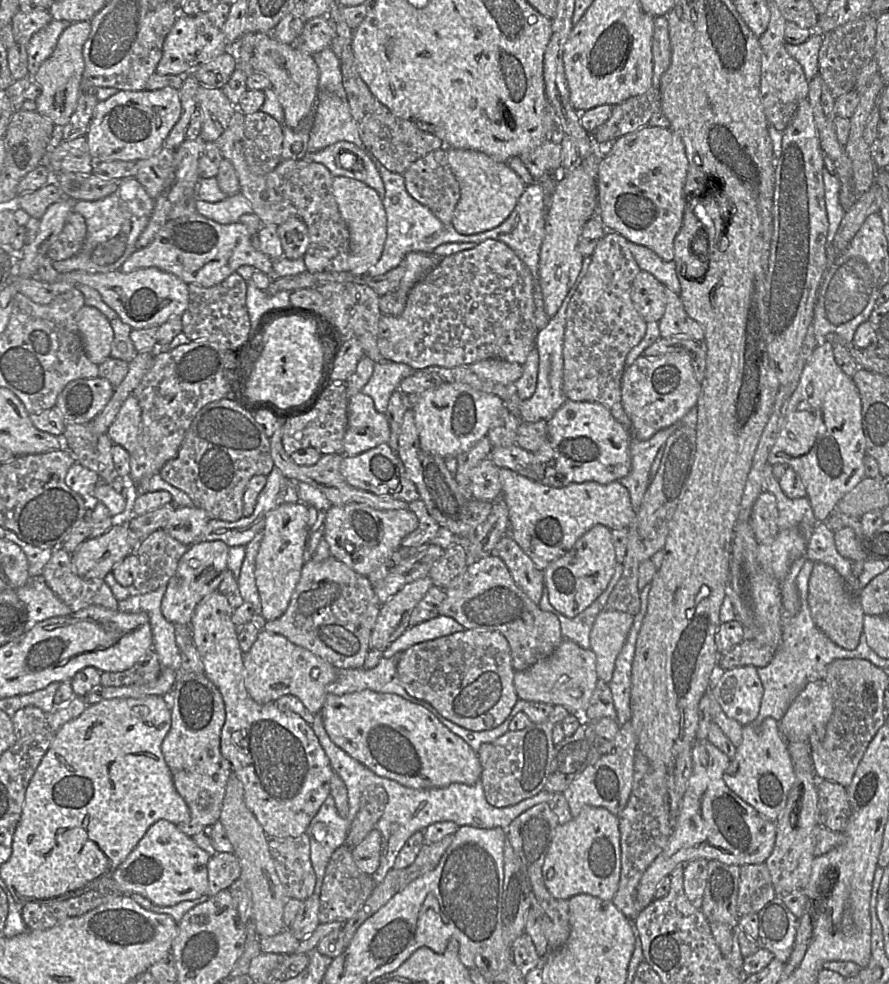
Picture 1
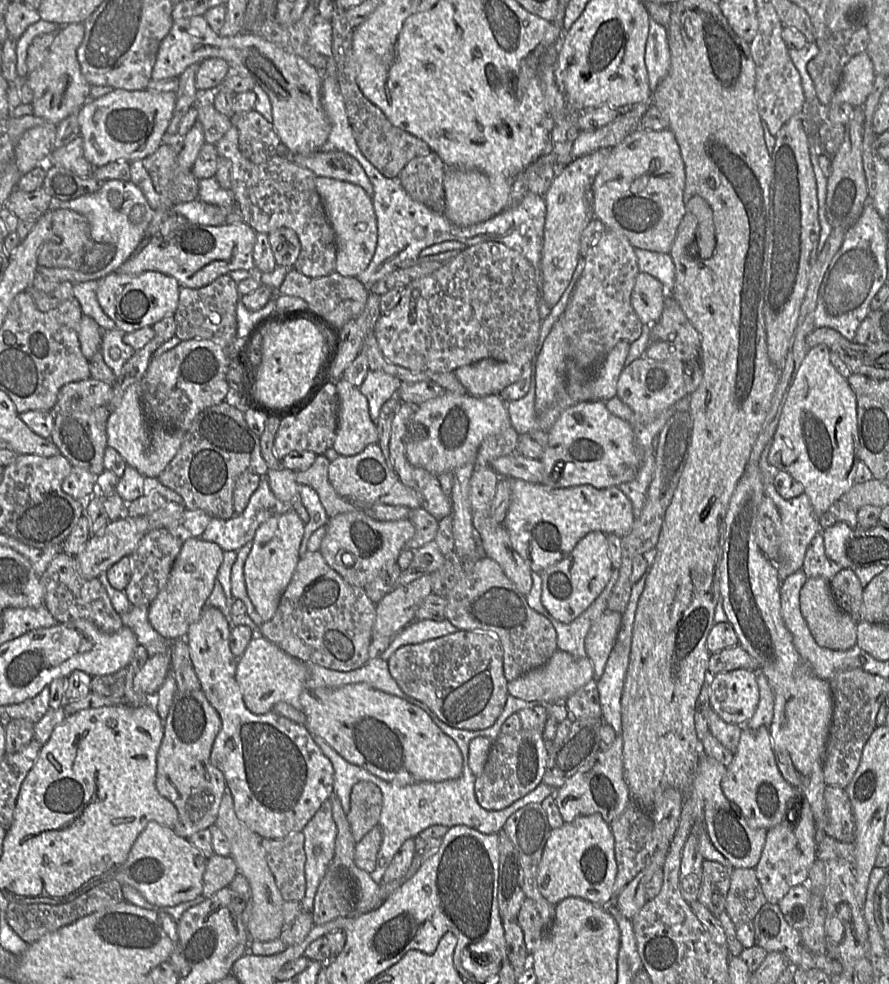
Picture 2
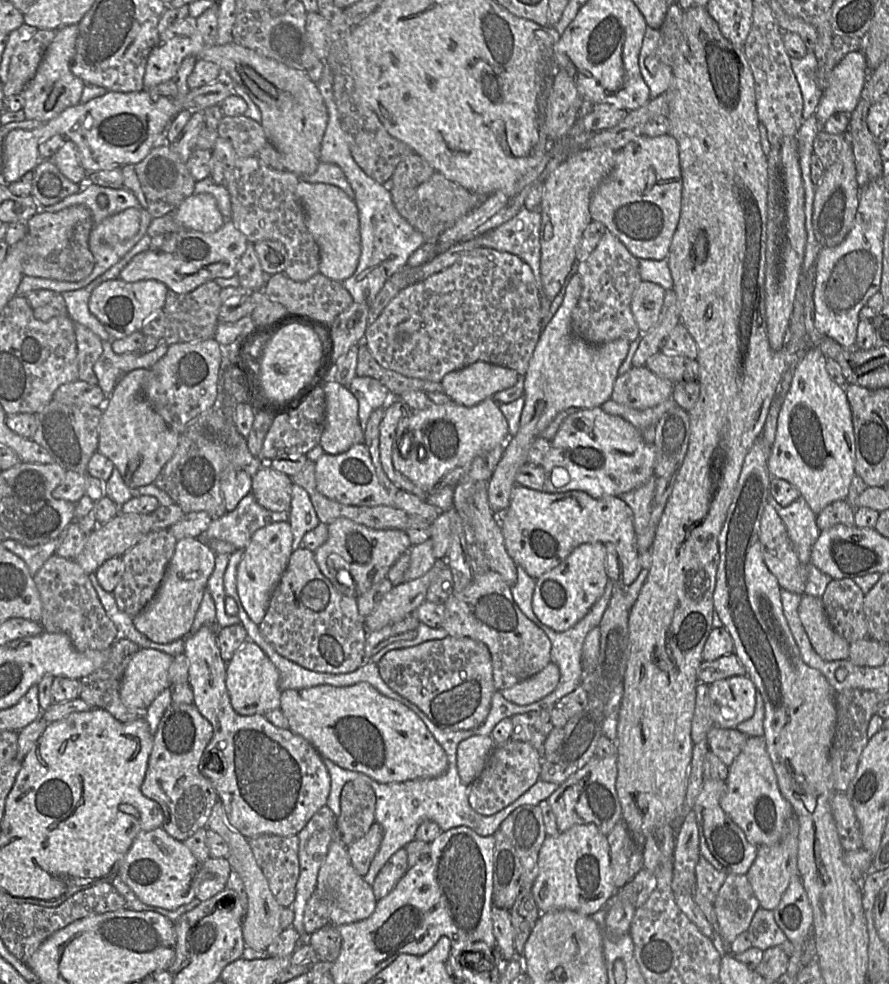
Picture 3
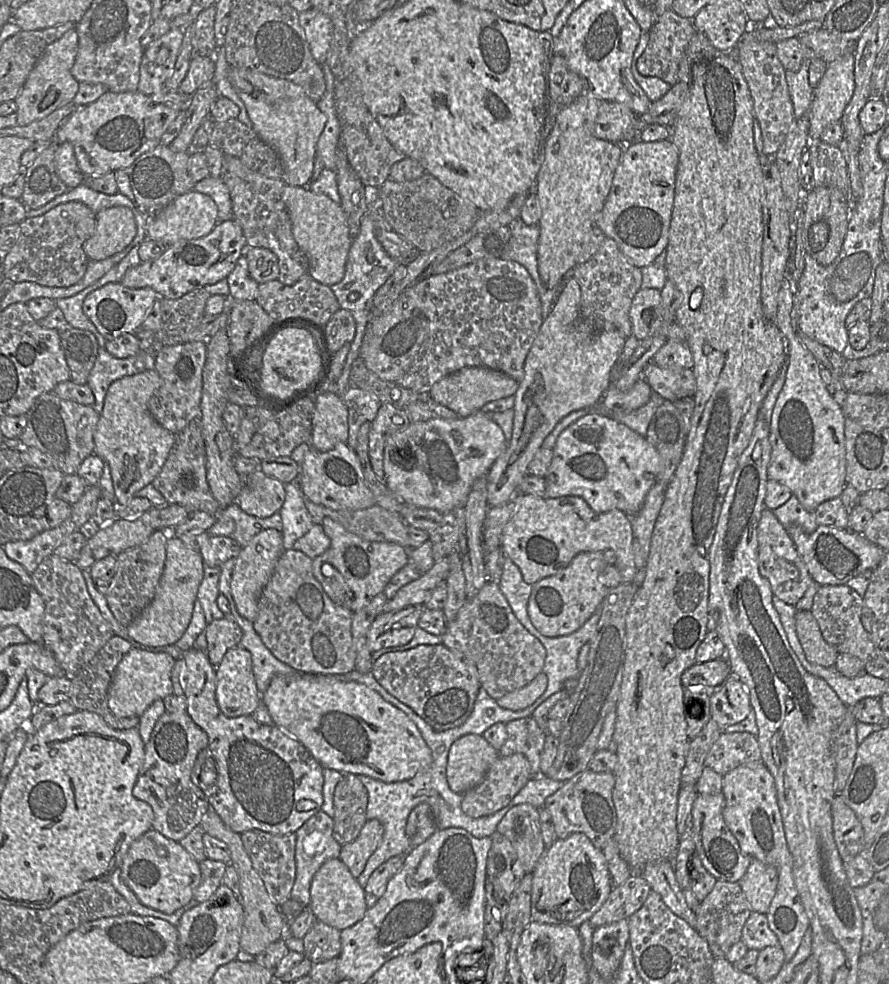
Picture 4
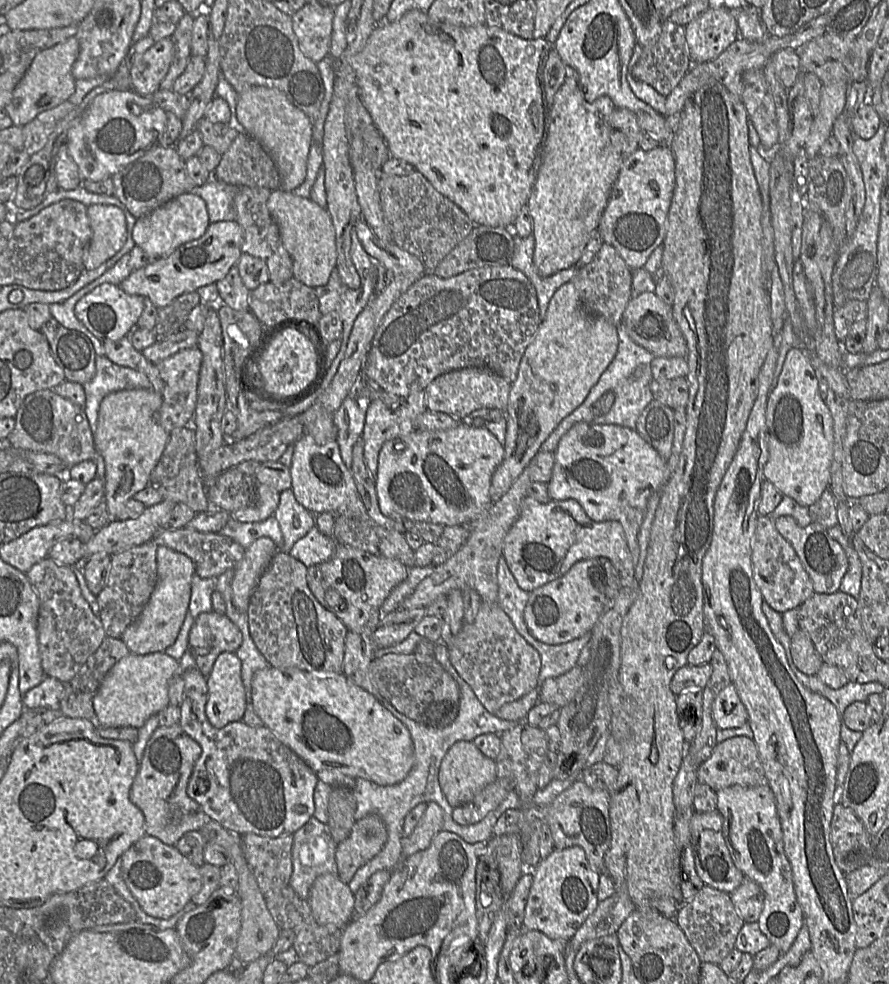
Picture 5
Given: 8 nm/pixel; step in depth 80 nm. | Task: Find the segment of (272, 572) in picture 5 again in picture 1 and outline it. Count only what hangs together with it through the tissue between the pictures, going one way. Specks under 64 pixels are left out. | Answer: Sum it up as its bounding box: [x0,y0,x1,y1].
[262,557,380,669]

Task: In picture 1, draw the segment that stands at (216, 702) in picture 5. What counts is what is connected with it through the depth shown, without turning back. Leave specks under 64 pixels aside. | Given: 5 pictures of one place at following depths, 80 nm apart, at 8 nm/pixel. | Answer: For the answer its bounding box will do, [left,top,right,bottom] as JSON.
[243,630,338,714]

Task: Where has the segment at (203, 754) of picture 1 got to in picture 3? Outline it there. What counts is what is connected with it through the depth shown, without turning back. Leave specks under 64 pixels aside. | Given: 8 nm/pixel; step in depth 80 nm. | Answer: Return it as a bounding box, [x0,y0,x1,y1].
[141,703,218,842]

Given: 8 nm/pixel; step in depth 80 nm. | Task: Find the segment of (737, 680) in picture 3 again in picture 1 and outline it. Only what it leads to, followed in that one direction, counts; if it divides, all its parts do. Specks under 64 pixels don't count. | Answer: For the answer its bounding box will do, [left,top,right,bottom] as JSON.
[710,665,764,726]

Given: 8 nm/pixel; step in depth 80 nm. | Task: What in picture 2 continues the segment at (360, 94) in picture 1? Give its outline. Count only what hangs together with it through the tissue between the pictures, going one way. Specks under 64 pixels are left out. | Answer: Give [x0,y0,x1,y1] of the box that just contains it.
[330,7,431,178]

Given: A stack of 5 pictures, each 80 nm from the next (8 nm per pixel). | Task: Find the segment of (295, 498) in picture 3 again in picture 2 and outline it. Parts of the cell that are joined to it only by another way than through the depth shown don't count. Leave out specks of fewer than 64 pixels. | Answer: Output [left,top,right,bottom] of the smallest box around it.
[298,484,328,557]

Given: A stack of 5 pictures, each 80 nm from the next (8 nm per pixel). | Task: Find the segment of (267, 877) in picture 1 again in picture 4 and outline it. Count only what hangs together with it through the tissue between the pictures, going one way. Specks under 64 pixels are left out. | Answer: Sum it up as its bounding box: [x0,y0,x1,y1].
[200,808,286,956]

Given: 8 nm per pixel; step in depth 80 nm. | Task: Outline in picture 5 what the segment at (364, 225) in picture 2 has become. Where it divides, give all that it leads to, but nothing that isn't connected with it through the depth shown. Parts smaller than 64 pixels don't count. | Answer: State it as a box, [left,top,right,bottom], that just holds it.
[267,188,337,288]

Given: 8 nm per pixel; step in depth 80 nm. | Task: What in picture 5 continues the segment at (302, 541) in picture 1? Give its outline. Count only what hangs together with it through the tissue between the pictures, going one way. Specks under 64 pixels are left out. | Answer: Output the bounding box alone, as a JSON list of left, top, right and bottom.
[232,537,277,613]

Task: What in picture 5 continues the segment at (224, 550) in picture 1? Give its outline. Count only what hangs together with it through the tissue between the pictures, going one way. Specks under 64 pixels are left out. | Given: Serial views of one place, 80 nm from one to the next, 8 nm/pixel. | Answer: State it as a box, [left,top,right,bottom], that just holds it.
[121,546,195,653]

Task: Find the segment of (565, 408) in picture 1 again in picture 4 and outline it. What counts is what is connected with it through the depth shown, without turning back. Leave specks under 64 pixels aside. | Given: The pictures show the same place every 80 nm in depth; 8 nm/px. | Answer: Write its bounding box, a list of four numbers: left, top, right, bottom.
[545,409,661,517]

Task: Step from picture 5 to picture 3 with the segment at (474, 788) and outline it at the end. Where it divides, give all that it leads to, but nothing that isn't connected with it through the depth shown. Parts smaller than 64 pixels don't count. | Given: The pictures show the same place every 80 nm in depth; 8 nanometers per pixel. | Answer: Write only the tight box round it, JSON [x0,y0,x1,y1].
[457,735,494,786]

